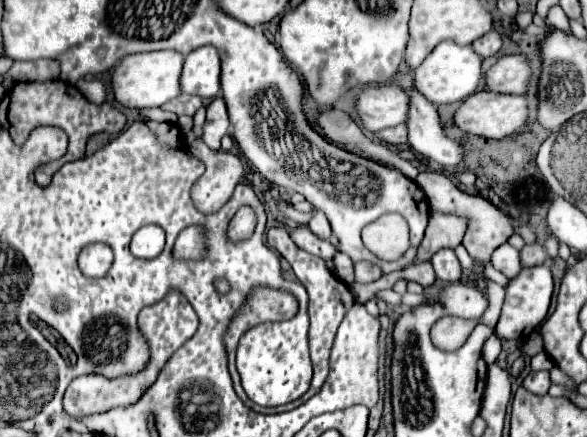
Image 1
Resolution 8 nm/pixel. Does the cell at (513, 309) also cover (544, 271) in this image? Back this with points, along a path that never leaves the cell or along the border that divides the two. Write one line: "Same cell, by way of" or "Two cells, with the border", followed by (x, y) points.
Same cell, by way of (517, 313)

